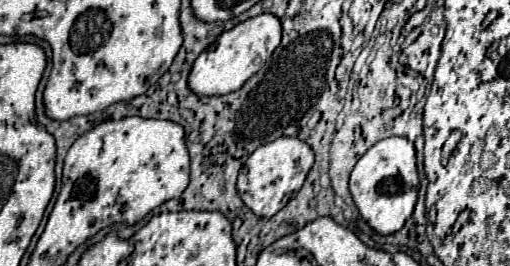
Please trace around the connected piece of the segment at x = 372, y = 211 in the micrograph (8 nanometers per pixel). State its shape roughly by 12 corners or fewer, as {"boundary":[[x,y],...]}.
{"boundary":[[405,137],[375,143],[349,189],[379,235],[413,215],[419,175]]}

